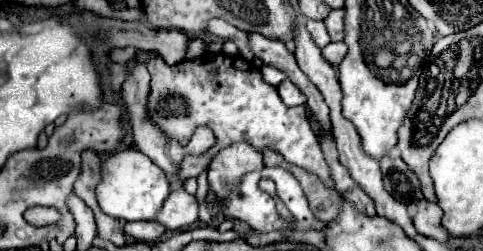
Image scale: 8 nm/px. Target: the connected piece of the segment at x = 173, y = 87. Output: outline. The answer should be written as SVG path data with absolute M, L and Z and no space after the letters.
M158 53L148 61L148 71L152 75L150 95L148 95L148 117L152 123L168 137L176 139L182 147L188 145L196 127L206 125L216 135L216 145L208 151L208 155L186 155L180 163L180 181L190 177L198 177L208 171L212 157L216 151L246 141L258 151L272 149L280 153L288 163L294 163L310 173L316 173L328 189L334 187L330 177L330 167L324 161L320 151L318 137L310 127L310 119L306 107L286 107L278 97L278 91L264 83L260 69L244 61L240 55L224 55L224 53L208 53L204 57L186 59L176 65L168 65Z

